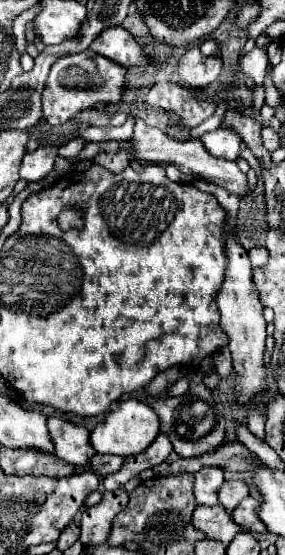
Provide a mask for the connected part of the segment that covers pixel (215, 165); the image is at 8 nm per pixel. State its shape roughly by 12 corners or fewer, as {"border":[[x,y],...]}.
{"border":[[135,118],[131,147],[99,153],[95,165],[121,173],[133,159],[175,165],[243,199],[247,175],[199,139],[177,141]]}

